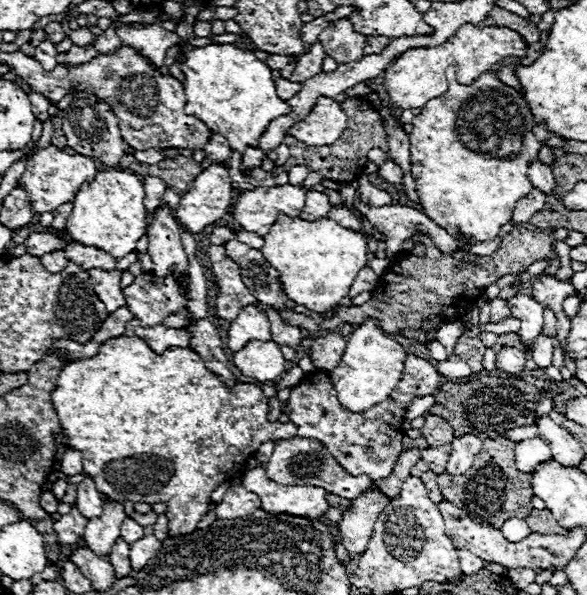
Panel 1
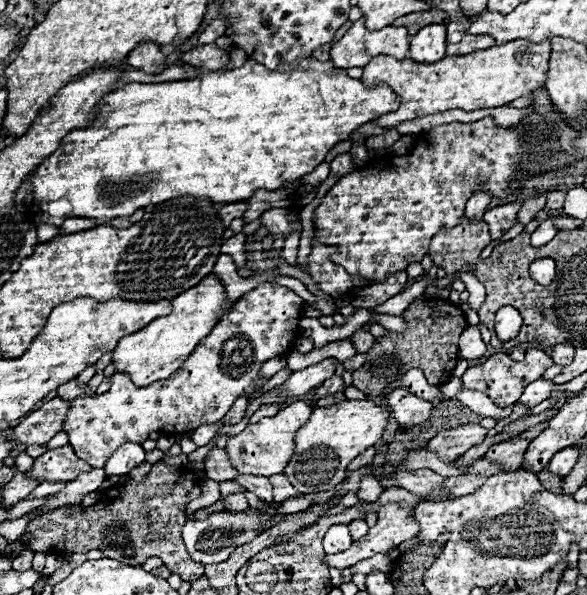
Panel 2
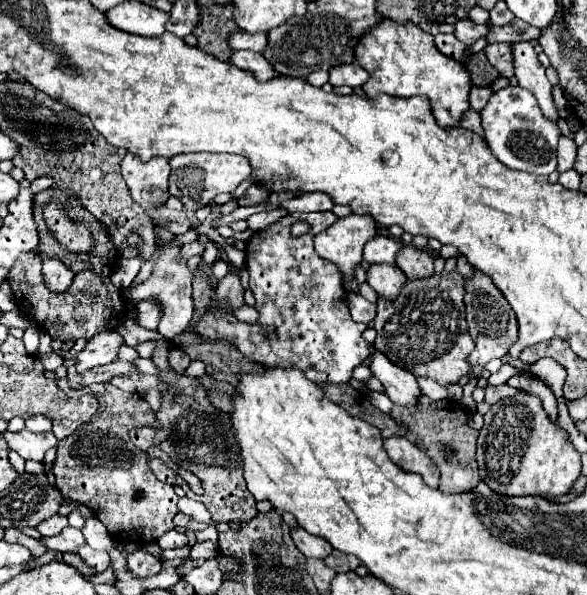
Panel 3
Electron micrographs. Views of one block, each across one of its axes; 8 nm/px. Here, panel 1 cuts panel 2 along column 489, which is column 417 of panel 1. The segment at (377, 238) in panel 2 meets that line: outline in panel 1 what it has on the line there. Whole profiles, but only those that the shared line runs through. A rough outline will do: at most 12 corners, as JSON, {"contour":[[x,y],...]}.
{"contour":[[486,72],[412,120],[424,212],[490,242],[534,186],[520,92]]}

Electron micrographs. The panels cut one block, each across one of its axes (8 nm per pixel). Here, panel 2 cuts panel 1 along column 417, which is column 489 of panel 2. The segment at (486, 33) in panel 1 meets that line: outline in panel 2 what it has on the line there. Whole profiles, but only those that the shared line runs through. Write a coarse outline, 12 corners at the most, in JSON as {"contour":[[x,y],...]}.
{"contour":[[526,40],[434,64],[374,56],[366,88],[388,84],[398,124],[504,106],[546,82],[550,42]]}

